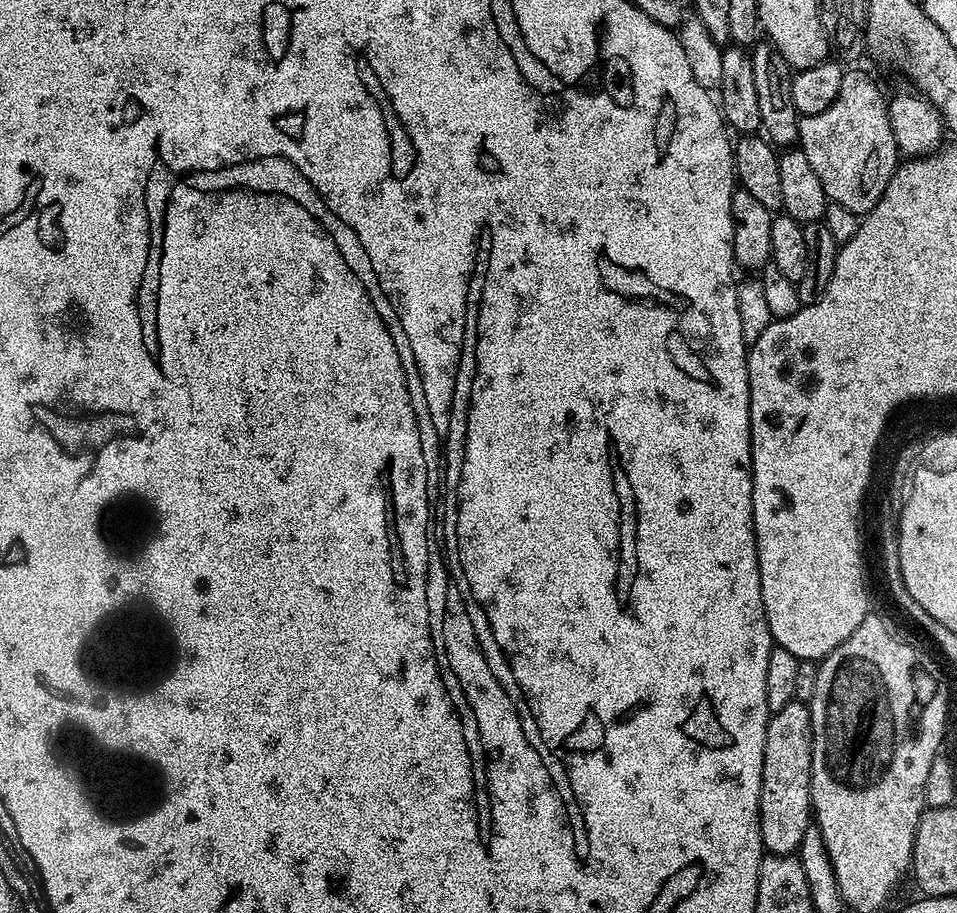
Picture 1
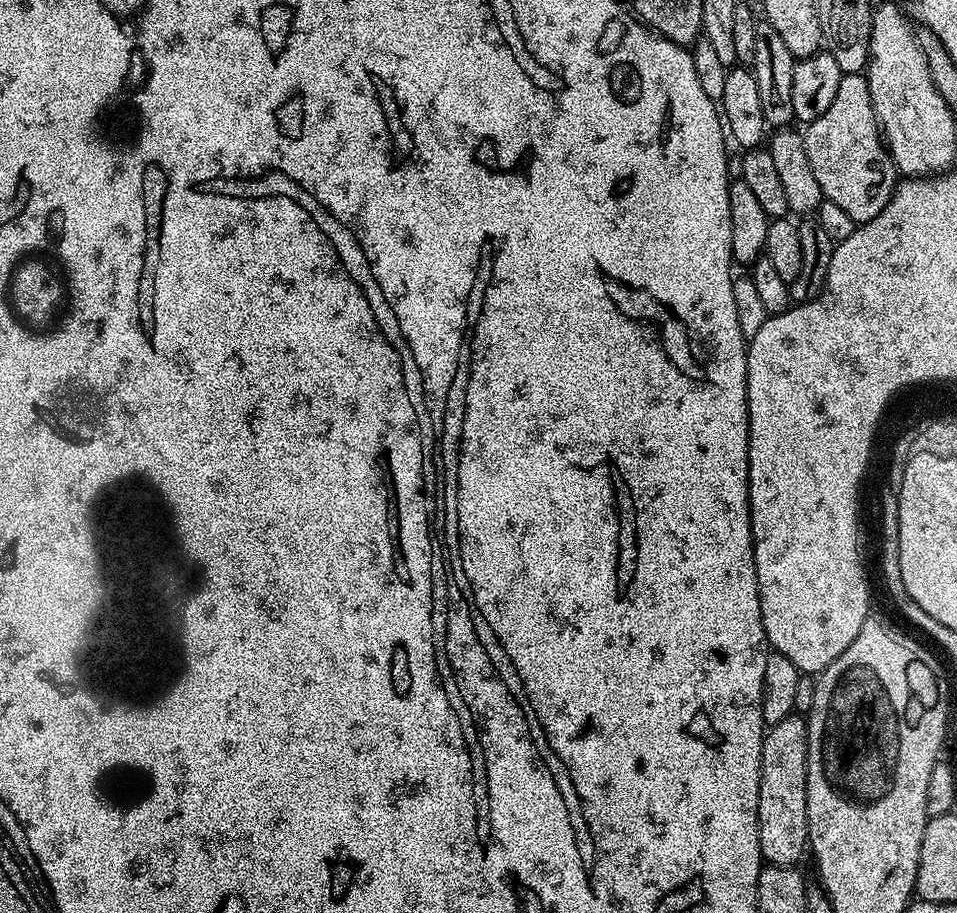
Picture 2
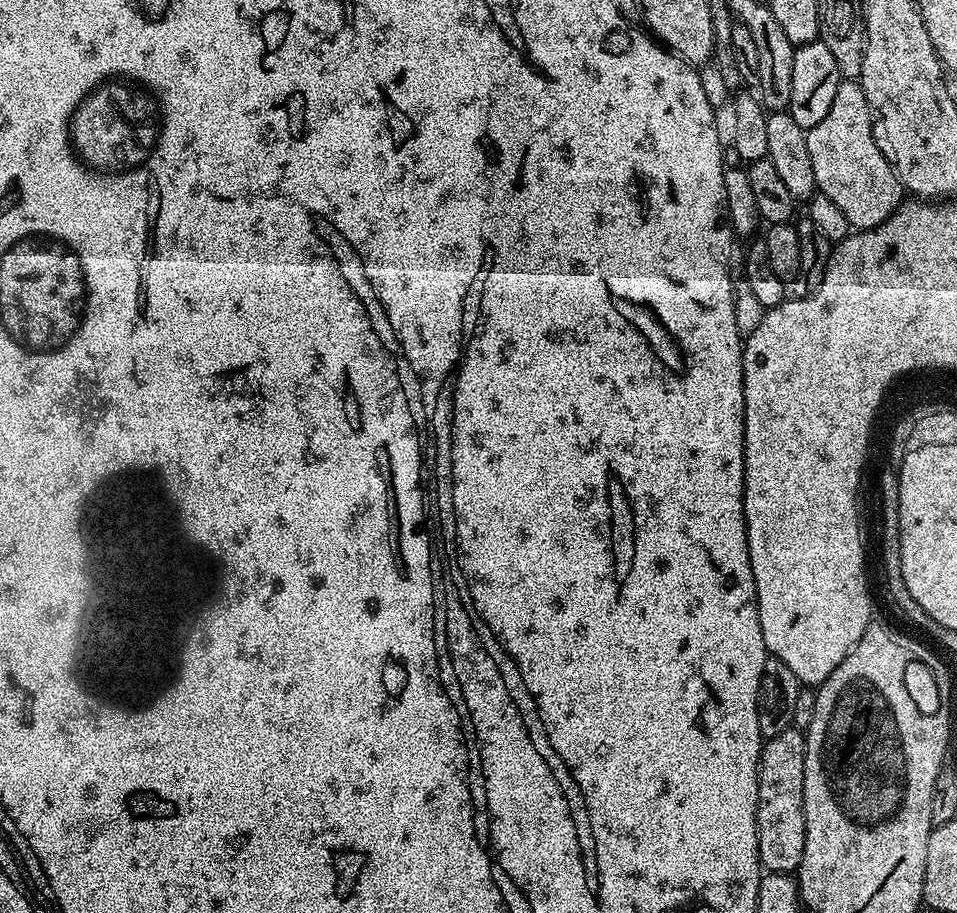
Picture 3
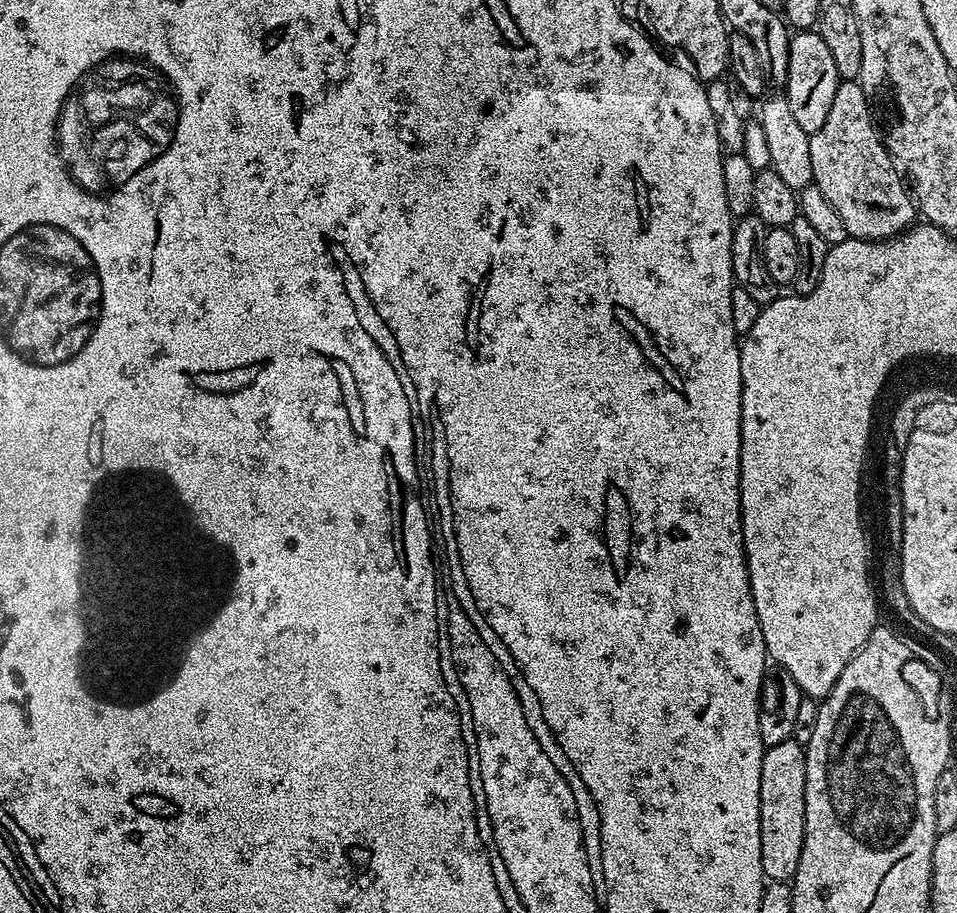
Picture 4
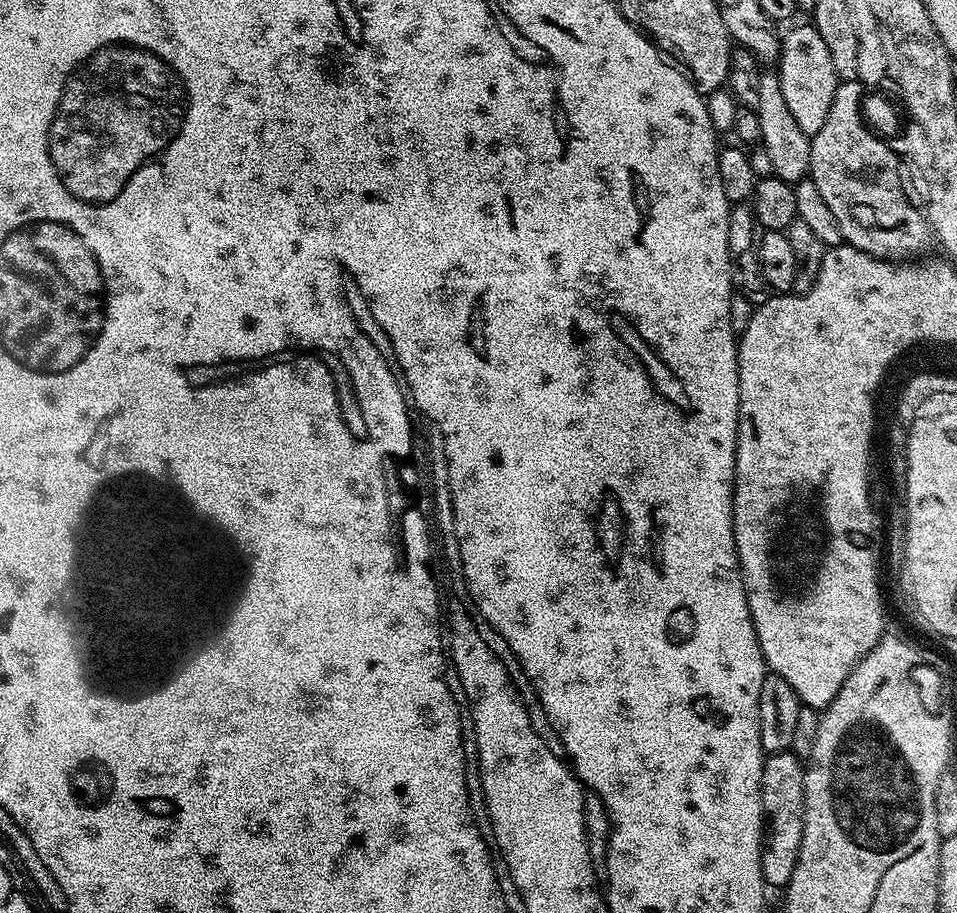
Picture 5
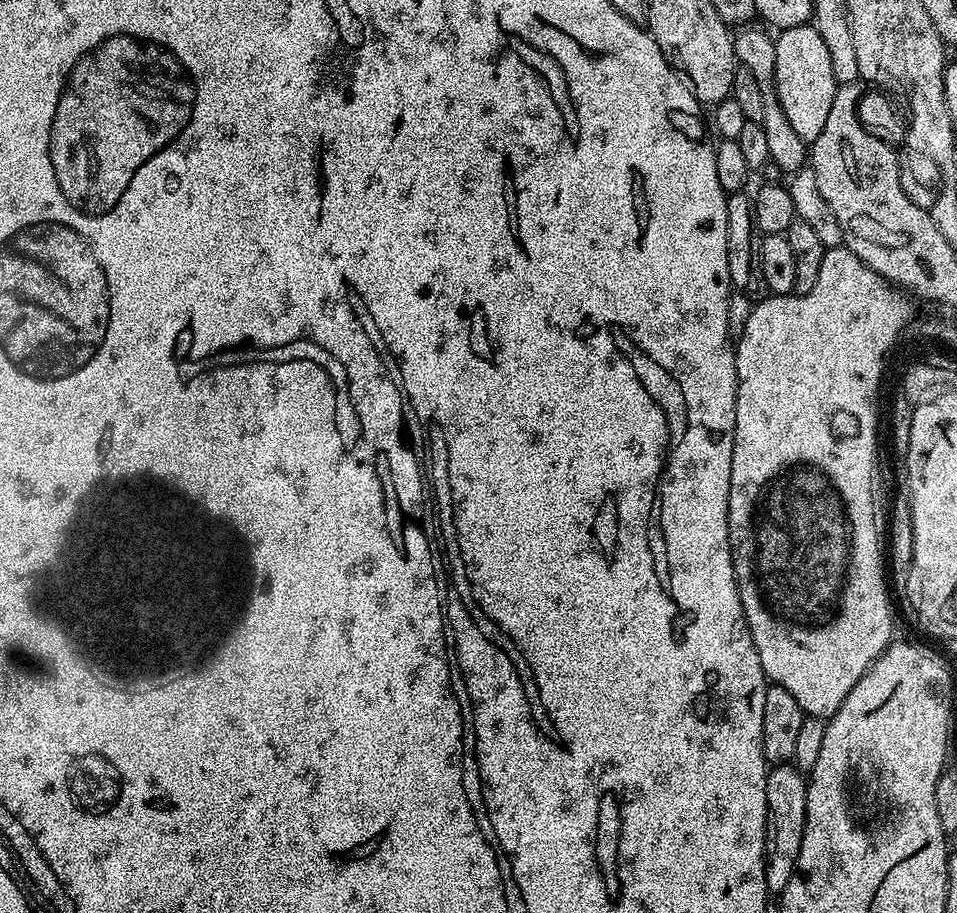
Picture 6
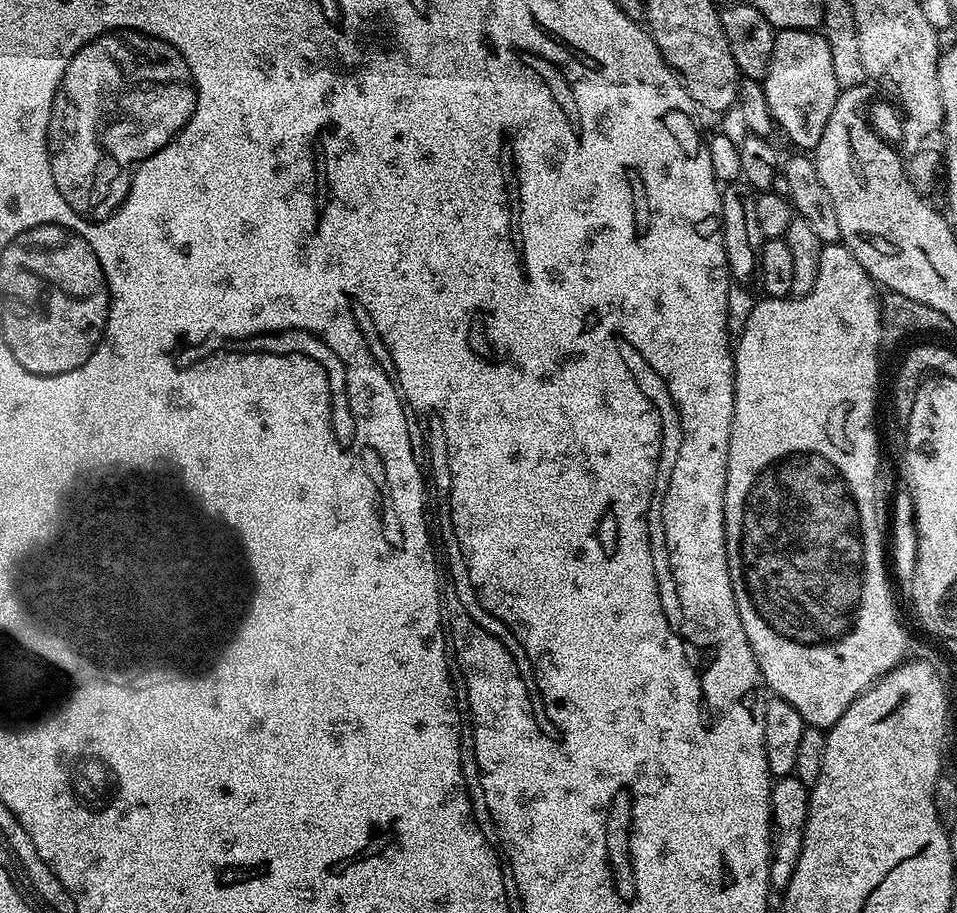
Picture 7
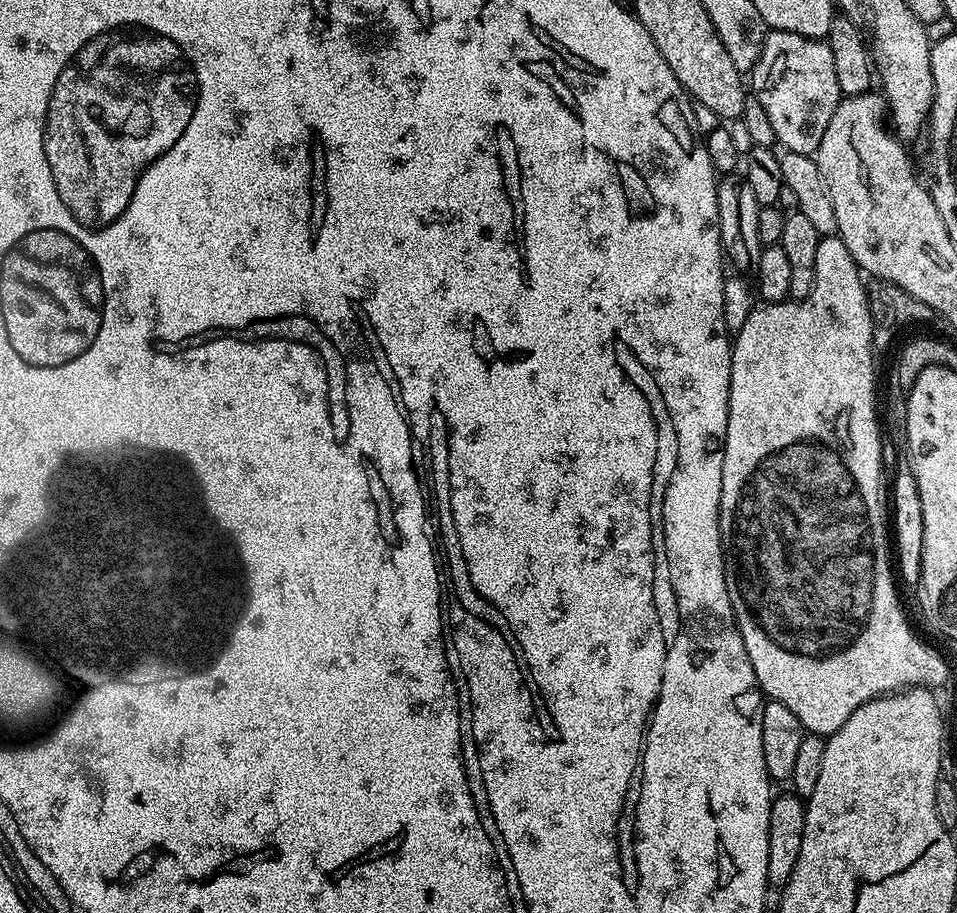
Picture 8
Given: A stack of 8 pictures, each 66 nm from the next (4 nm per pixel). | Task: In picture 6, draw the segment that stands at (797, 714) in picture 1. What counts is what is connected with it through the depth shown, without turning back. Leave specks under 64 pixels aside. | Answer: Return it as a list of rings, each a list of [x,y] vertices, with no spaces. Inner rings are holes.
[[[791,763],[769,767],[766,778],[766,806],[770,821],[770,843],[766,848],[764,869],[769,893],[779,894],[786,890],[786,882],[796,869],[796,859],[802,850],[802,838],[806,826],[806,794],[808,782],[805,773]]]

